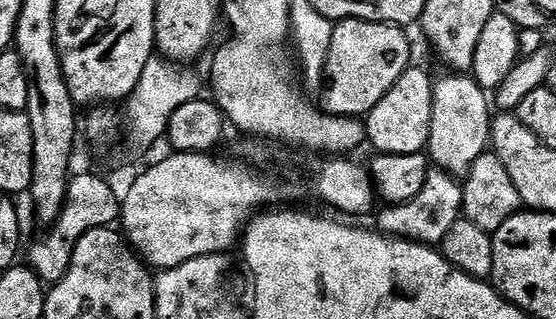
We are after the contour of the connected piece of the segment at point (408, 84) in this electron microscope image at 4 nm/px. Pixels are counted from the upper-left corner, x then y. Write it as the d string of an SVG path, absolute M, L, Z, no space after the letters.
M408 67L406 74L365 120L369 144L387 156L415 156L427 148L427 140L431 137L435 85L425 69L415 67Z

